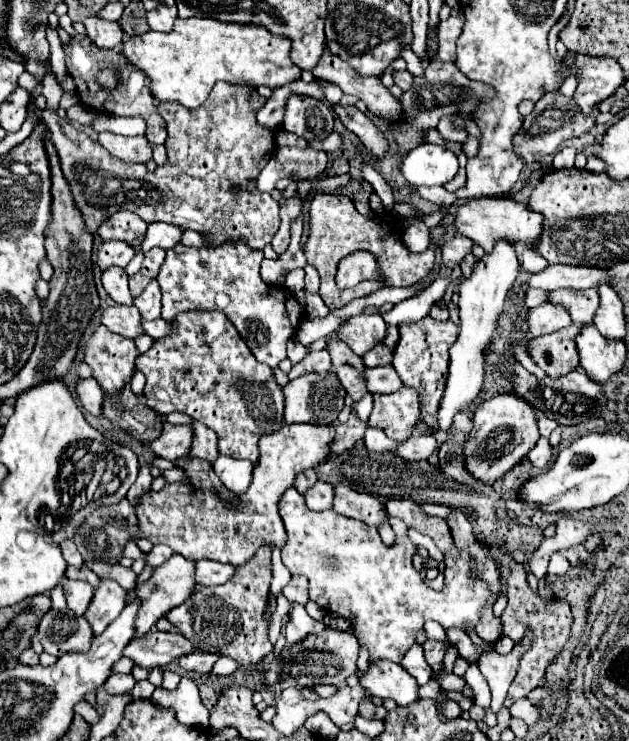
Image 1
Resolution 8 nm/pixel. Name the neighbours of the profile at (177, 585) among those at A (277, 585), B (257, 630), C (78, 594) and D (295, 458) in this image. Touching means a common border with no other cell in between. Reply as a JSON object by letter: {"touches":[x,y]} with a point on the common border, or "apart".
{"A":"apart","B":{"touches":[182,602]},"C":"apart","D":{"touches":[184,556]}}

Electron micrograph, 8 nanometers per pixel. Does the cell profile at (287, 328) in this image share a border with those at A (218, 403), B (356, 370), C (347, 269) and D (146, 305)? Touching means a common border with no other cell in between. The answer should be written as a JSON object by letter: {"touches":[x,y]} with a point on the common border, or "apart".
{"A":{"touches":[235,330]},"B":"apart","C":"apart","D":{"touches":[160,296]}}

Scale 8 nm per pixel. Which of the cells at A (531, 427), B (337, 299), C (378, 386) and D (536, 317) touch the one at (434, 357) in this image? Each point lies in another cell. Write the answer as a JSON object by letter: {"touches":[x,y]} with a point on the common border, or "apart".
{"A":"apart","B":"apart","C":{"touches":[398,374]},"D":"apart"}

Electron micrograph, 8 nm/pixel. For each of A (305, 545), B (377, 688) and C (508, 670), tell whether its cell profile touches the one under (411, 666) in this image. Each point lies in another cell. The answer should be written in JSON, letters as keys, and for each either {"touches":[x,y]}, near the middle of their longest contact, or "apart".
{"A":{"touches":[406,652]},"B":{"touches":[410,674]},"C":"apart"}

